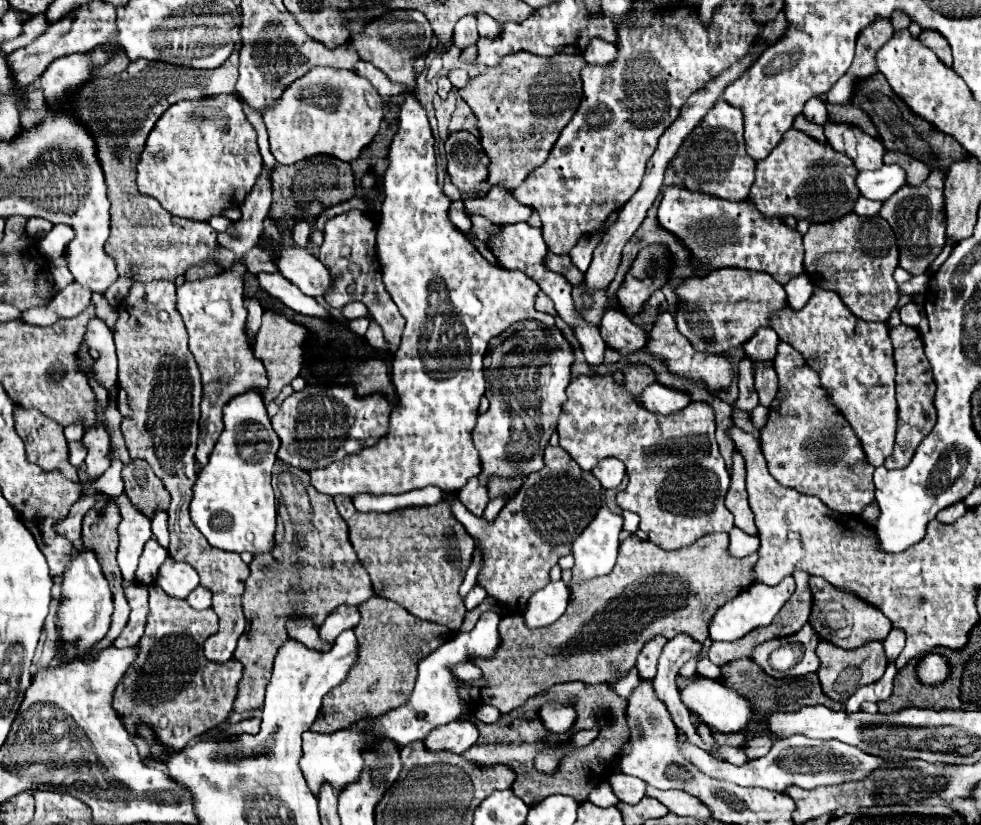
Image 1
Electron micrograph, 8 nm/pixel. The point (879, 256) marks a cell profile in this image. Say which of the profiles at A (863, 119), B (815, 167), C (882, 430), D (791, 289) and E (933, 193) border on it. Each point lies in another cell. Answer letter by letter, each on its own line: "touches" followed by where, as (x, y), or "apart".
A: apart
B: touches (831, 220)
C: touches (847, 306)
D: touches (809, 280)
E: touches (895, 236)

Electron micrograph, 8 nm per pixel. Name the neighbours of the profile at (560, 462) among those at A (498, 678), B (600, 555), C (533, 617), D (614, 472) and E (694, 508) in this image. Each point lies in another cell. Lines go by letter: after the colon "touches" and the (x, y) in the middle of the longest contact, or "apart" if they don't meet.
A: touches (514, 613)
B: touches (584, 527)
C: touches (531, 595)
D: touches (595, 479)
E: touches (573, 459)

